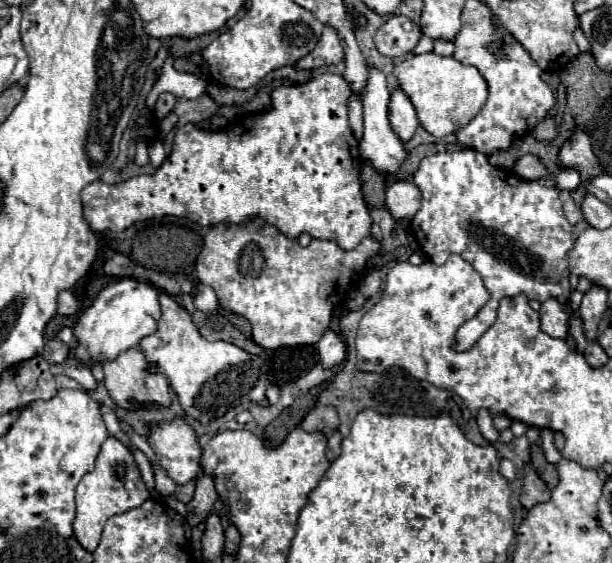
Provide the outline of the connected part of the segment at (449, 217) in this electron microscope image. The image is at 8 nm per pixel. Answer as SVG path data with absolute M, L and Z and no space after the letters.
M473 149L439 151L425 157L413 177L413 183L419 187L423 197L421 209L411 219L411 229L421 249L437 265L445 263L453 253L461 255L467 263L471 263L479 271L487 291L491 293L491 299L473 319L469 320L467 329L459 327L457 345L455 345L457 351L473 347L477 339L493 325L501 297L513 297L525 293L525 295L553 295L563 303L569 299L571 287L569 287L567 253L573 247L573 227L567 223L563 215L563 203L559 199L557 189L545 187L537 181L519 179L511 171L497 169L489 165L483 153L477 153Z

